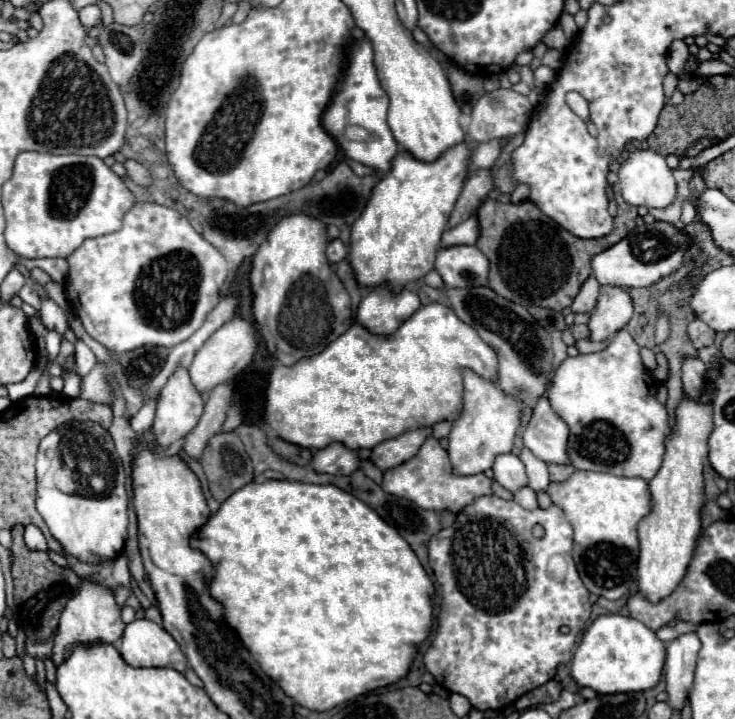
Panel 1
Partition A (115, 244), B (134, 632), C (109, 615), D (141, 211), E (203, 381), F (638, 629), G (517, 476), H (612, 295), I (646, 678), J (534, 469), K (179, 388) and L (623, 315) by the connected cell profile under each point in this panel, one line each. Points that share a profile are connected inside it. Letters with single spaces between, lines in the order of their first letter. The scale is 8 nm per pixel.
A D
B
C
E
F I
G
H L
J
K

